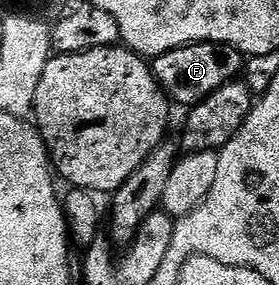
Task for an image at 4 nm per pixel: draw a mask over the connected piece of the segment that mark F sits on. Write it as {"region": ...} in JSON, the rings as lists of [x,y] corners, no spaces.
{"region":[[[193,42],[191,46],[179,46],[176,50],[151,59],[152,75],[164,87],[164,93],[173,103],[183,108],[198,105],[206,96],[218,92],[222,84],[237,81],[241,77],[240,69],[246,62],[245,55],[232,46],[220,42]]]}

